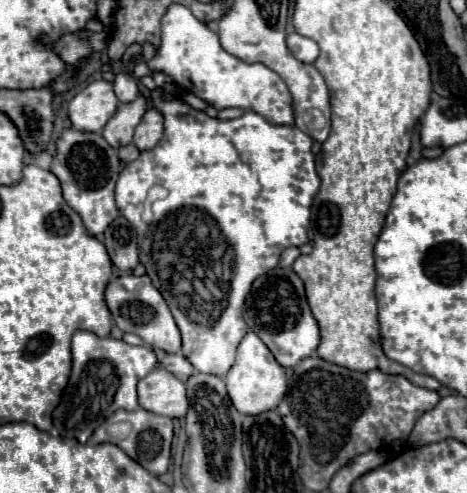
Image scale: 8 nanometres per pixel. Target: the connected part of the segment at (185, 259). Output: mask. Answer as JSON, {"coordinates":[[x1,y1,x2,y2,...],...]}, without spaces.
{"coordinates":[[152,90,150,92,150,102,156,110,160,110,162,118,164,118,164,136,162,140,156,144,156,148,152,148,150,152,140,152,140,156,126,164,118,176,116,182,116,206,120,208,120,212,124,214,124,218,128,218,130,222,138,222,142,218,142,204,146,200,146,194,152,186,160,184,164,188,168,188,168,198,154,202,154,222,148,224,148,230,144,234,144,240,140,244,140,262,146,268,146,274,150,276,152,284,160,290,160,294,164,296,176,326,182,334,182,354,184,358,188,358,188,362,192,362,192,366,200,372,210,372,210,374,218,374,224,376,228,372,228,368,234,364,234,356,236,356,236,348,240,344,240,340,244,338,244,334,248,332,248,324,242,318,242,304,244,298,248,294,248,290,252,288,252,282,260,276,266,274,268,270,276,268,280,254,288,248,288,246,304,246,308,244,308,222,310,222,310,206,312,206,312,198,318,192,320,186,320,178,314,170,314,154,312,154,312,138,308,134,304,134,302,130,298,130,296,126,278,126,278,124,270,124,264,116,256,114,256,112,244,112,240,118,236,120,218,120,218,118,210,118,206,112,192,108,190,104,186,104,184,100,170,96,166,98,164,92]]}

